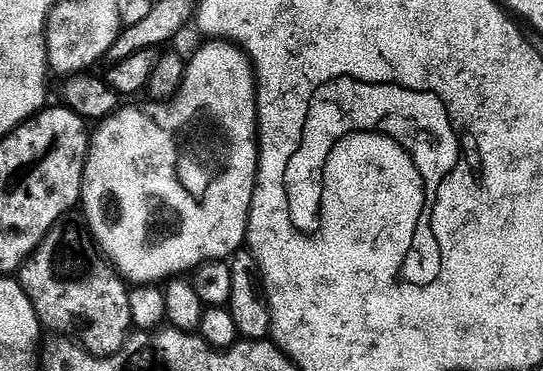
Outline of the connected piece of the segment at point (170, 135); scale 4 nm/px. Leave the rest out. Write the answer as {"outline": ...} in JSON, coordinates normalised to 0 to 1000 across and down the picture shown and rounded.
{"outline":[[[389,108],[361,140],[343,170],[337,221],[313,270],[293,270],[285,286],[271,286],[263,307],[239,307],[221,294],[203,318],[180,332],[182,353],[166,364],[168,402],[153,466],[153,528],[149,577],[160,615],[192,695],[210,720],[221,749],[241,765],[300,765],[324,744],[357,730],[378,706],[401,706],[427,693],[449,660],[455,636],[455,596],[470,515],[470,474],[477,466],[477,278],[473,272],[473,202],[453,143],[420,108]]]}

